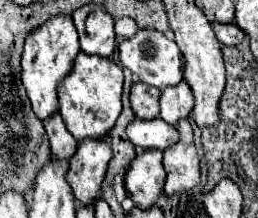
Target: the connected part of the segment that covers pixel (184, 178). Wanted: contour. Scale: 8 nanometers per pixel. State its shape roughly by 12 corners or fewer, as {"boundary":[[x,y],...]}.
{"boundary":[[188,119],[164,151],[166,195],[200,183],[200,159]]}

